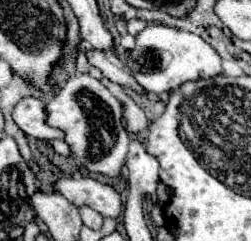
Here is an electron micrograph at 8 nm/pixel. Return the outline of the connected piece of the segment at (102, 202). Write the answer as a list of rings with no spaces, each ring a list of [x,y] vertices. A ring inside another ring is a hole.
[[[77,171],[75,174],[65,176],[65,178],[59,178],[55,182],[55,190],[61,192],[77,208],[89,206],[107,218],[117,218],[123,212],[121,198],[111,186],[101,184],[93,178],[78,177],[84,176]],[[71,176],[75,178],[71,178]],[[117,208],[119,208],[119,212],[117,212]]]

